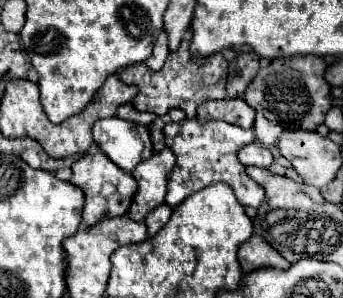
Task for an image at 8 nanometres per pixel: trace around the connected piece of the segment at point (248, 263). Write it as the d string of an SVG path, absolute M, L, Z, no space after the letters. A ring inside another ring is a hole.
M252 235L246 243L240 245L238 249L238 261L244 271L244 275L262 269L262 267L278 267L278 269L288 269L290 263L276 253L274 247L270 247L264 239L258 235Z

